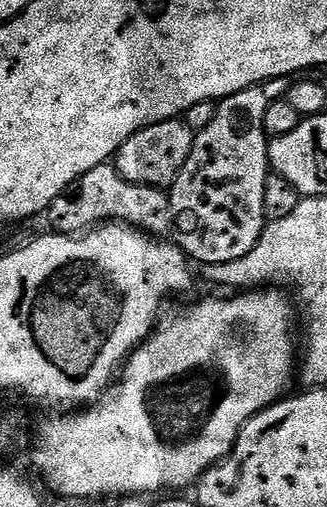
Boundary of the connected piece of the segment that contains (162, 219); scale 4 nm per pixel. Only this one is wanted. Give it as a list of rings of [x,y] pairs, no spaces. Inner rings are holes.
[[[112,162],[83,173],[49,206],[47,218],[58,235],[76,235],[106,223],[124,223],[136,227],[150,237],[165,237],[173,230],[173,219],[169,192],[163,187],[144,187],[127,181],[117,172]]]

